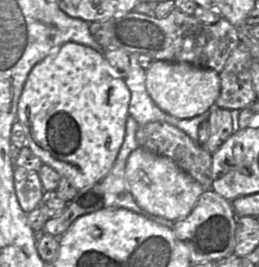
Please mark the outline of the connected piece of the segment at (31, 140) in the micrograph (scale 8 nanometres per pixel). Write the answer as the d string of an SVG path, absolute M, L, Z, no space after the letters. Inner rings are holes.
M67 42L38 62L28 74L18 102L17 121L23 125L25 145L32 153L80 190L101 182L113 167L125 137L130 98L125 80L103 54L89 46Z

